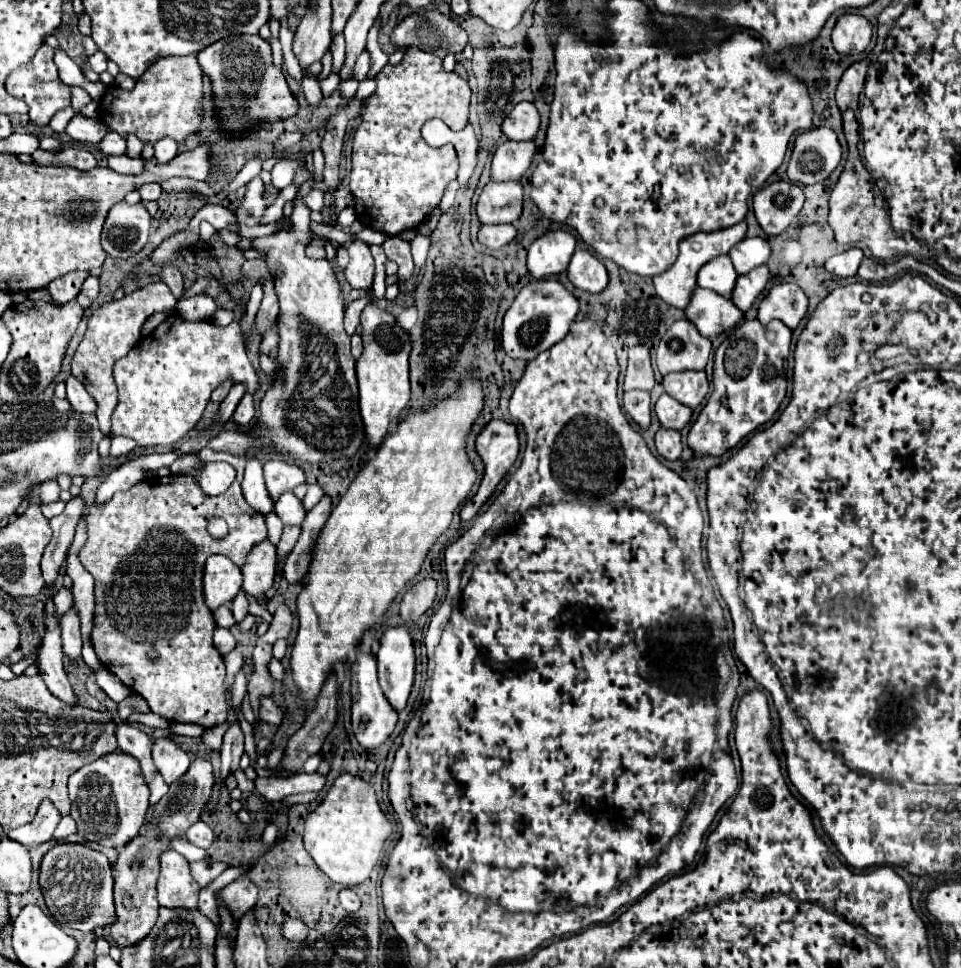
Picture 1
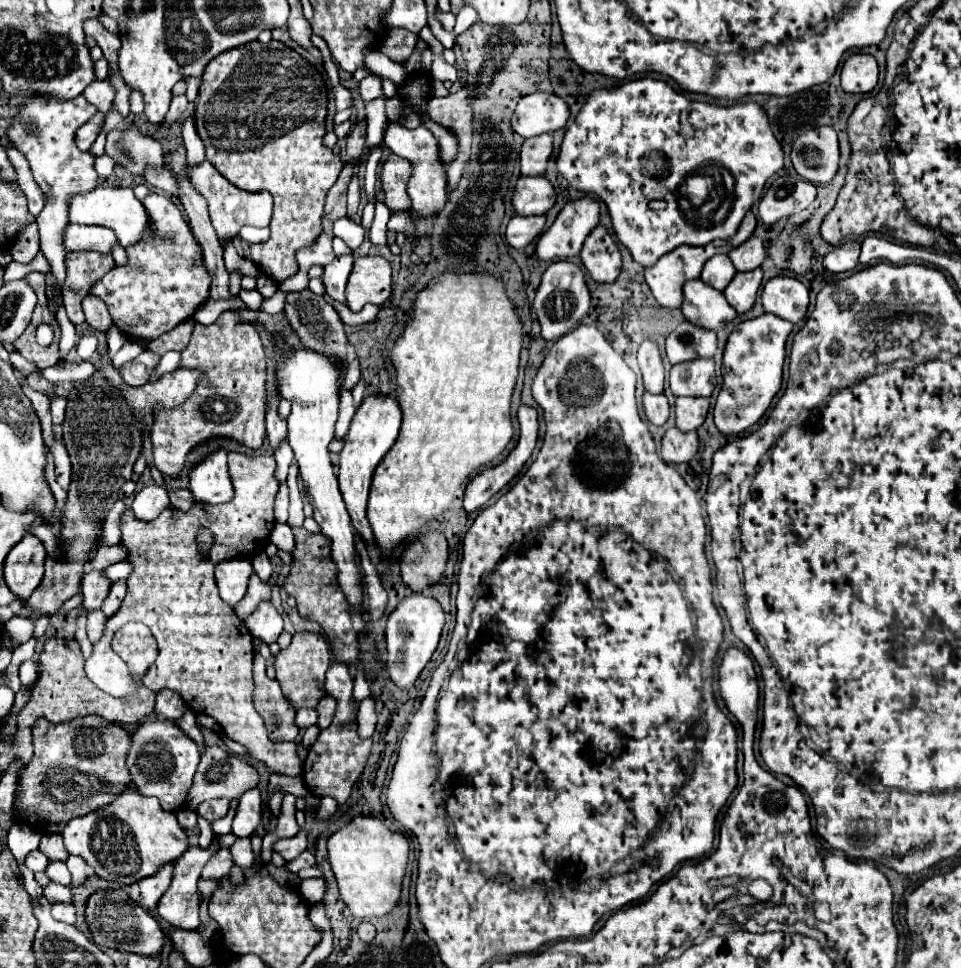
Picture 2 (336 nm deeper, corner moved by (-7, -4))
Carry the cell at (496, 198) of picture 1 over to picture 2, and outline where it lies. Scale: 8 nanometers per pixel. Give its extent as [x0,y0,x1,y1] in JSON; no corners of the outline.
[512,176,556,216]

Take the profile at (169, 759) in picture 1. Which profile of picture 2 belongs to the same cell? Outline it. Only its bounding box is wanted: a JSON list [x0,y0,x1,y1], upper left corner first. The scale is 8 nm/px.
[128,718,200,810]

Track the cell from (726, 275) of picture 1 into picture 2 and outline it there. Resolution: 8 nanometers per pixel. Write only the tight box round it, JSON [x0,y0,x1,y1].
[700,254,736,292]

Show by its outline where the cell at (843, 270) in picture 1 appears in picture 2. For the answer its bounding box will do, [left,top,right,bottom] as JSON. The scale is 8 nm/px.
[824,240,860,272]

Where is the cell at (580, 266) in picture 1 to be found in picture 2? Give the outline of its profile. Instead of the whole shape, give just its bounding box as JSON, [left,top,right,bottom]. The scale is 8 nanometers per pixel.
[580,224,622,282]

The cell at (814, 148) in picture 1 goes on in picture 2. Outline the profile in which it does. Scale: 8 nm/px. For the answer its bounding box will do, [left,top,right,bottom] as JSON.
[792,126,840,184]

